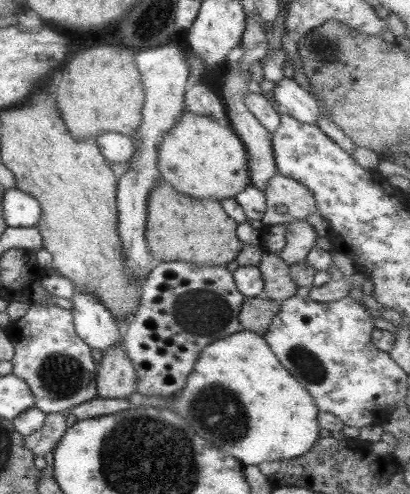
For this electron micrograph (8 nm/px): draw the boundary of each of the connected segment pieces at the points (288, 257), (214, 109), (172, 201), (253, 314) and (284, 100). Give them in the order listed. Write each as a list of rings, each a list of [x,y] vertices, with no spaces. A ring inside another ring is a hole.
[[[295,219],[284,226],[286,243],[278,256],[287,263],[287,266],[304,262],[309,248],[315,244],[315,230],[305,219]]]
[[[203,80],[184,92],[183,104],[185,110],[189,110],[191,114],[207,116],[225,127],[230,126],[223,104],[209,87],[204,85]]]
[[[162,177],[153,182],[146,202],[144,237],[149,254],[163,262],[193,262],[195,266],[225,266],[243,243],[235,234],[236,222],[211,198],[179,194]]]
[[[262,296],[244,297],[238,314],[242,330],[249,330],[262,337],[266,334],[269,323],[274,314],[277,314],[278,308],[276,301],[265,299]]]
[[[283,77],[271,84],[273,100],[277,102],[278,113],[287,114],[299,122],[315,125],[321,117],[314,95],[299,78]]]

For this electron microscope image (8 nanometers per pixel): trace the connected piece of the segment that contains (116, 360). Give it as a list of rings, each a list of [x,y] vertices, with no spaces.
[[[121,341],[101,354],[94,383],[98,398],[127,399],[136,392],[137,376]]]

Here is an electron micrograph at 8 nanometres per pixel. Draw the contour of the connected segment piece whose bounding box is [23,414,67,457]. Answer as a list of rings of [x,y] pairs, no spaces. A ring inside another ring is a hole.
[[[46,414],[42,428],[29,437],[25,437],[23,446],[34,456],[47,456],[47,452],[51,451],[65,434],[67,430],[65,421],[66,417],[62,414]]]

